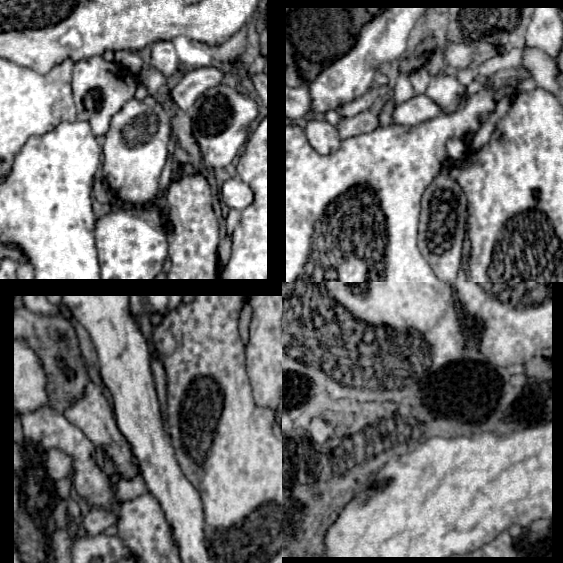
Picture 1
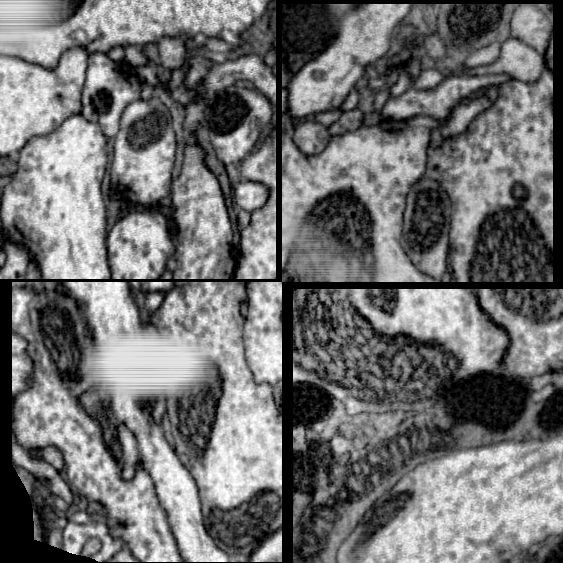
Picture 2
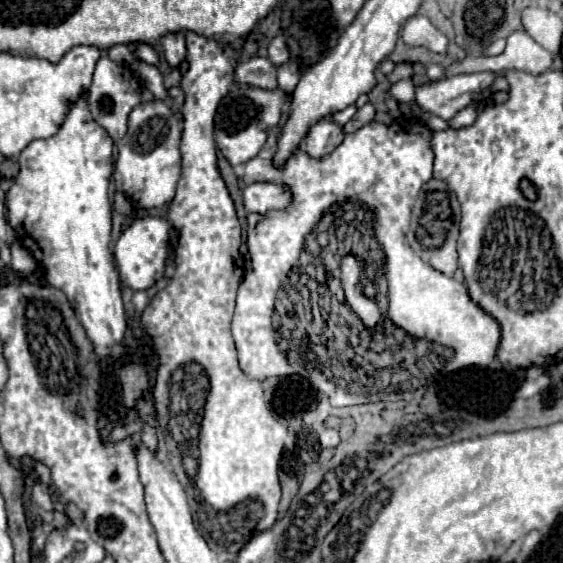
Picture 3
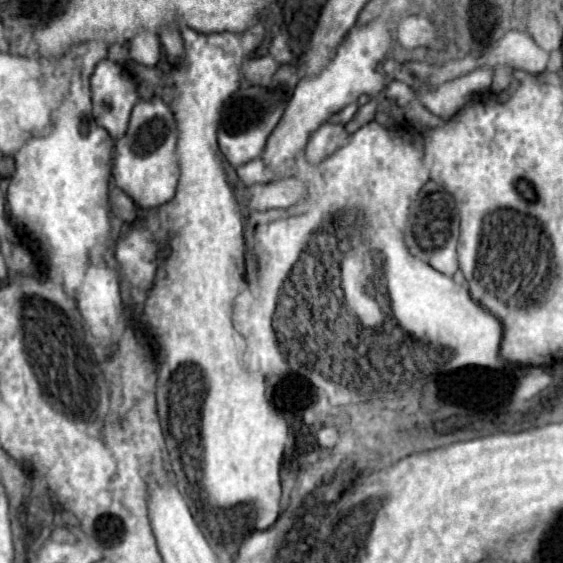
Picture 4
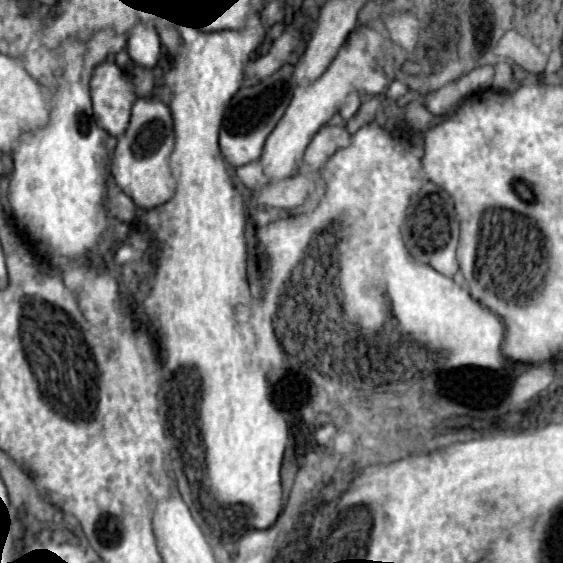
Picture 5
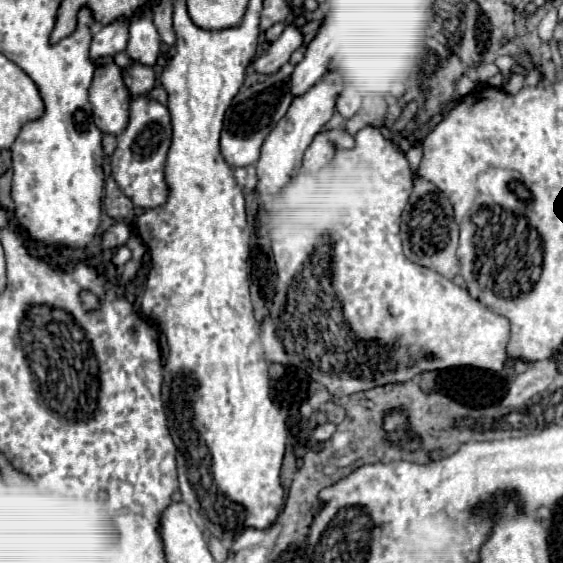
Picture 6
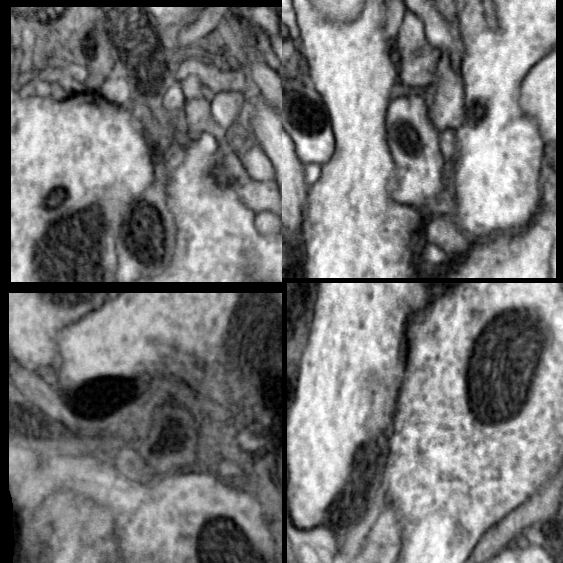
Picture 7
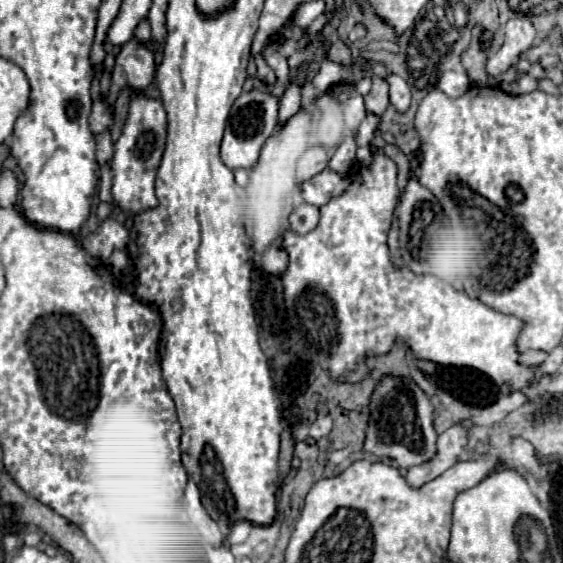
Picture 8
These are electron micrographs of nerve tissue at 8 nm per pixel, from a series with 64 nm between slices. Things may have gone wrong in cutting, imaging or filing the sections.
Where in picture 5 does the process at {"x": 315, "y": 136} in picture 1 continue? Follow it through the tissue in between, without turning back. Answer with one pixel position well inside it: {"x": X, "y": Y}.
{"x": 325, "y": 144}

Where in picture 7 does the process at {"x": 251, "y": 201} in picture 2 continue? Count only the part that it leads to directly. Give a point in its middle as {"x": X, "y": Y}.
{"x": 257, "y": 197}

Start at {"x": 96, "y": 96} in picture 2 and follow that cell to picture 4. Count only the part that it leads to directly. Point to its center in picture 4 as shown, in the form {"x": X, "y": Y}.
{"x": 115, "y": 92}

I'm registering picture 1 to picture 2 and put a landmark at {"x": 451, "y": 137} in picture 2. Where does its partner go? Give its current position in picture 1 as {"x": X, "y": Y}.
{"x": 466, "y": 141}

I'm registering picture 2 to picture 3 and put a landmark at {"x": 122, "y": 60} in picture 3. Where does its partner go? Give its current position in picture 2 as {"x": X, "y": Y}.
{"x": 116, "y": 57}

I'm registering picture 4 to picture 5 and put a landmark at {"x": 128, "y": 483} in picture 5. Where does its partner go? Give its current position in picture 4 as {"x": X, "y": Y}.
{"x": 128, "y": 483}

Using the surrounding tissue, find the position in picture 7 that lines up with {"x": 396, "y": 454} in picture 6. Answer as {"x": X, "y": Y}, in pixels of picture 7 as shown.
{"x": 174, "y": 465}

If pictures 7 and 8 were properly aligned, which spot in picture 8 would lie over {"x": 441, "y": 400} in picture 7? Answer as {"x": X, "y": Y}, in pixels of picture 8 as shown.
{"x": 126, "y": 399}

